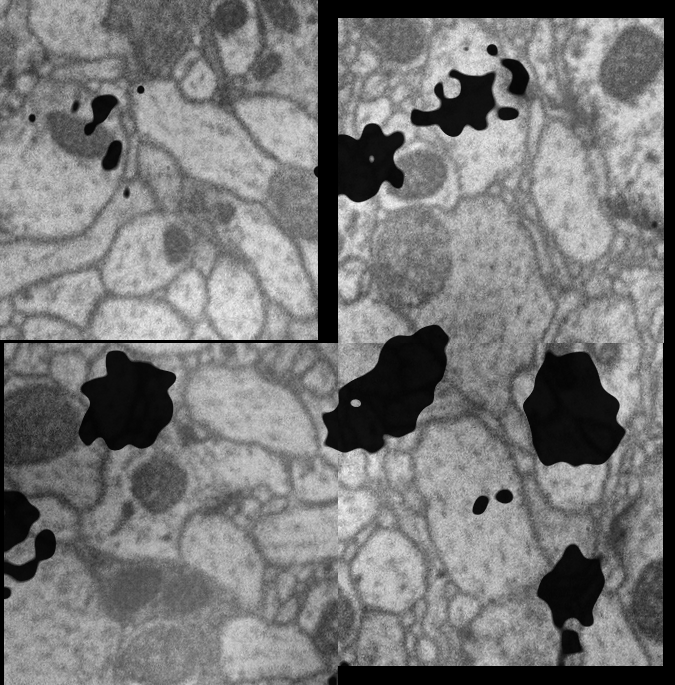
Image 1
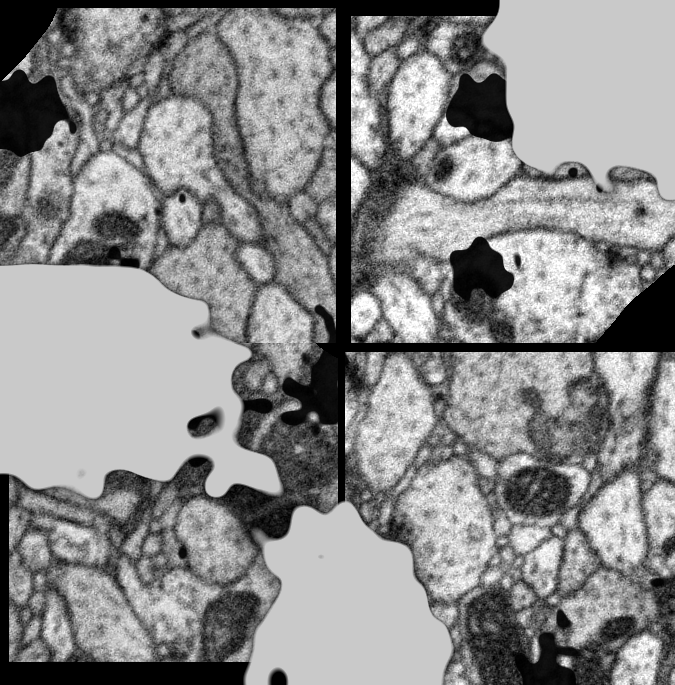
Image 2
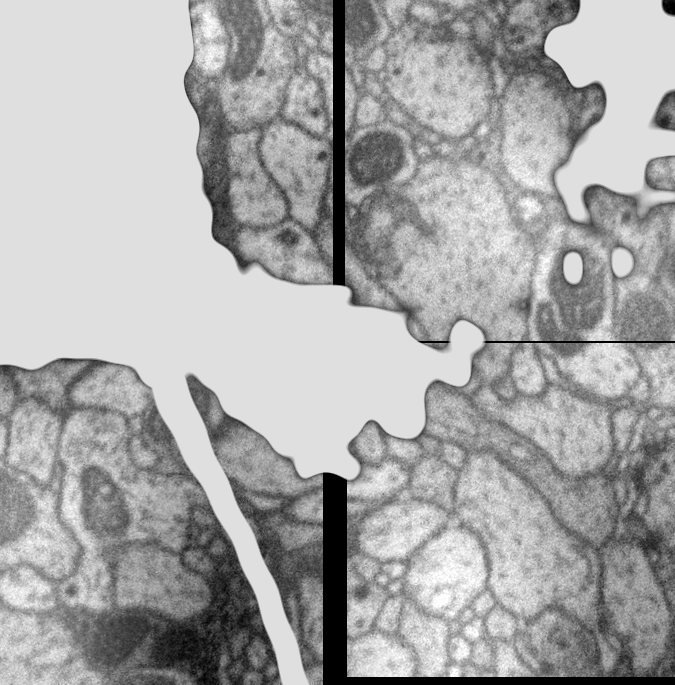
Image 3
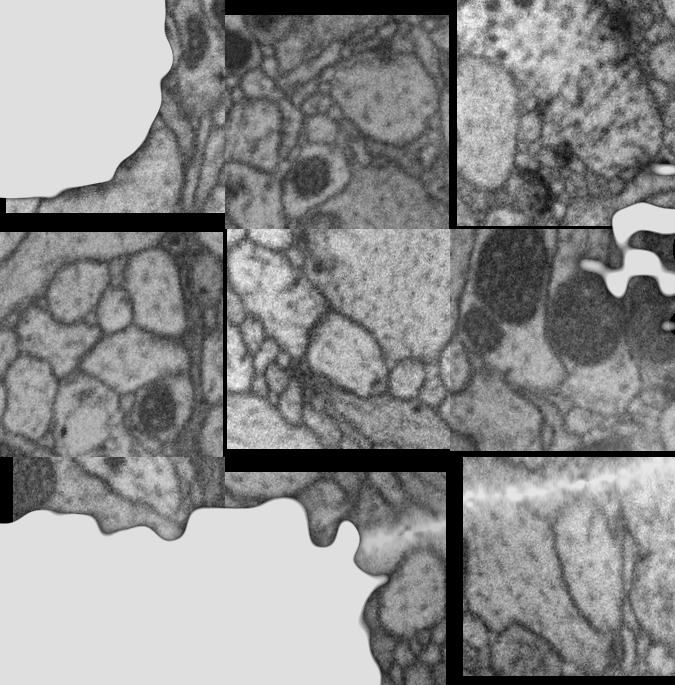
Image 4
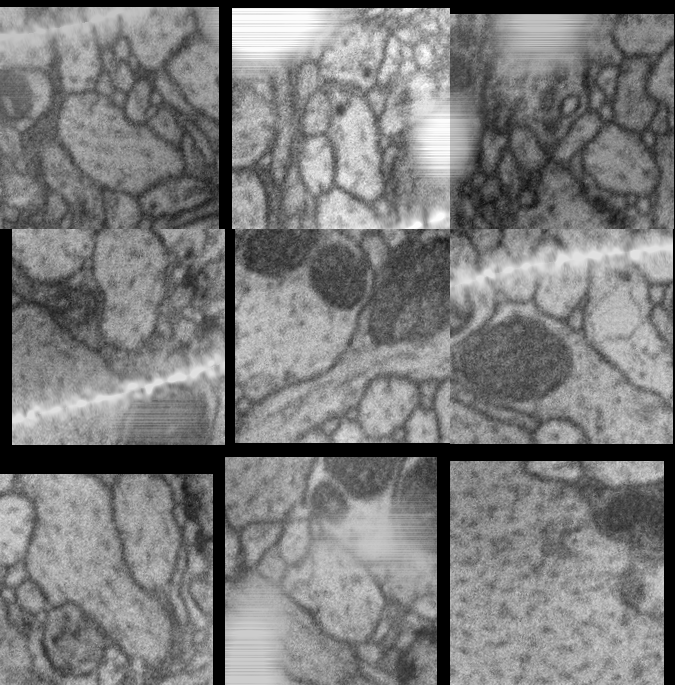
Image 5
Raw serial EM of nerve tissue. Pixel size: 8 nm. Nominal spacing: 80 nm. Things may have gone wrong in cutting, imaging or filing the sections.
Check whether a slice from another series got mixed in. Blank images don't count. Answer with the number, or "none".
none

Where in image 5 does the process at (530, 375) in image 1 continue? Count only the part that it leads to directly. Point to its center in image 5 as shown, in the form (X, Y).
(294, 544)

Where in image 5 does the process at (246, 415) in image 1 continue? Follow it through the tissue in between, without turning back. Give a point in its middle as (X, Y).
(124, 157)

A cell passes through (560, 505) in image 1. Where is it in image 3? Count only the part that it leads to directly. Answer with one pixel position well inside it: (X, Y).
(577, 437)

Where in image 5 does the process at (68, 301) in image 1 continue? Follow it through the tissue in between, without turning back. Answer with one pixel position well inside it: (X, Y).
(591, 240)

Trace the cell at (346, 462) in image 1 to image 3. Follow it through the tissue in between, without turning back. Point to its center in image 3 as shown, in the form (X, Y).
(370, 445)

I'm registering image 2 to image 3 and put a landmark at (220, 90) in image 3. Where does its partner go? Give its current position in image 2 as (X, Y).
(648, 620)

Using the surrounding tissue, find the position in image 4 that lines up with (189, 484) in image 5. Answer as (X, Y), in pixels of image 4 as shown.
(620, 499)

